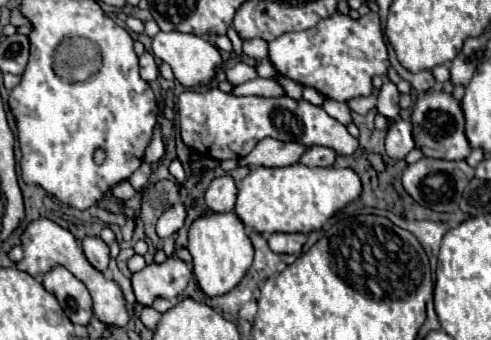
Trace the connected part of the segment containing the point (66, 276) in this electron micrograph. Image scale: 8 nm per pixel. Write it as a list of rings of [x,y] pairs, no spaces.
[[[53,266],[43,274],[43,286],[47,292],[55,294],[73,324],[87,324],[91,320],[93,312],[89,290],[69,270],[63,266]]]

